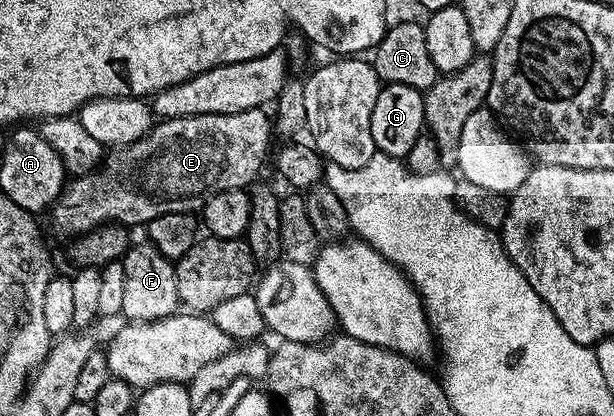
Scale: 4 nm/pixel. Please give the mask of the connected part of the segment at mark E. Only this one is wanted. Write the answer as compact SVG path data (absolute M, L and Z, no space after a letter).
M255 107L246 109L242 113L226 113L225 115L195 115L194 117L182 117L181 119L165 119L157 122L152 130L147 131L143 137L124 147L117 147L109 150L103 156L102 162L95 169L86 171L82 175L69 178L63 187L63 191L50 208L52 215L52 227L60 235L75 237L85 235L86 232L94 230L95 227L105 225L133 225L140 223L146 225L154 217L162 217L162 213L196 213L204 206L204 202L212 195L217 195L230 189L244 189L257 178L260 166L268 155L268 146L274 140L274 123L267 110Z

